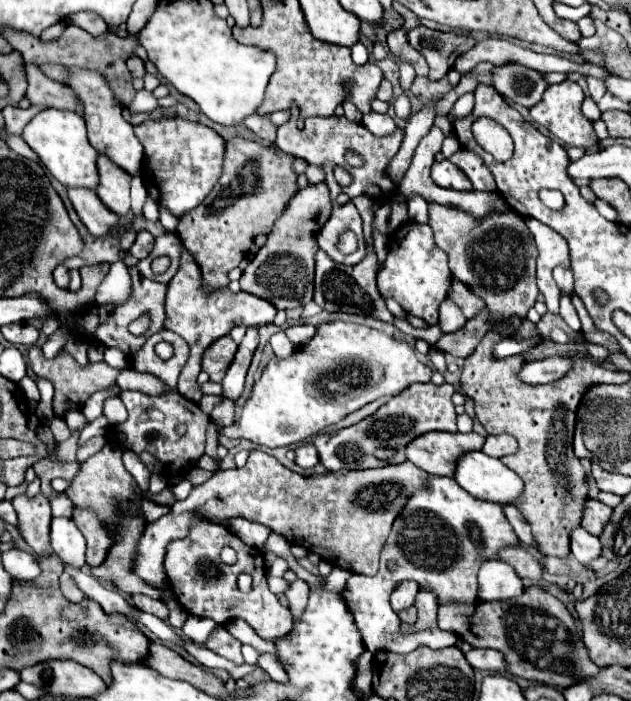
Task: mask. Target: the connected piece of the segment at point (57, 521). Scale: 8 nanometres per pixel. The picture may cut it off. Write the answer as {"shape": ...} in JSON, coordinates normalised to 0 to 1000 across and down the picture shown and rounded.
{"shape":[[[101,738],[82,740],[79,755],[82,783],[98,797],[101,806],[111,806],[117,812],[130,812],[136,806],[136,772],[127,755]]]}

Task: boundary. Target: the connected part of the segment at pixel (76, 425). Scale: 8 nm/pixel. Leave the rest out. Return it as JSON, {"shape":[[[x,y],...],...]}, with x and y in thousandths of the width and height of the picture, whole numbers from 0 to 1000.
{"shape":[[[120,583],[120,586],[108,586],[101,601],[108,603],[111,612],[127,612],[127,615],[130,615],[130,612],[136,609],[136,603],[139,603],[139,601],[133,598],[133,589],[130,589],[127,583]]]}

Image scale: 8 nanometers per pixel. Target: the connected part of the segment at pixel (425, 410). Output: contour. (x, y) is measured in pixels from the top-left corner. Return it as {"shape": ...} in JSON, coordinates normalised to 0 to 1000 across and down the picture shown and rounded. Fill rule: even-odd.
{"shape":[[[659,546],[640,555],[634,563],[609,575],[593,592],[574,598],[571,603],[539,612],[529,621],[507,618],[498,623],[498,638],[510,663],[520,672],[536,669],[590,669],[612,666],[624,660],[640,660],[640,638],[669,618],[678,615],[726,615],[723,589],[716,575],[719,552],[704,546],[691,552],[688,546]]]}

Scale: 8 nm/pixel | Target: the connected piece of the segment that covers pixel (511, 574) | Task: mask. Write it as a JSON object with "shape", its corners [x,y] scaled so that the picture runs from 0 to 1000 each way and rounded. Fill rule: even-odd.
{"shape":[[[777,797],[767,800],[761,809],[761,840],[758,840],[758,854],[767,857],[799,857],[824,849],[830,843],[827,826],[818,820],[818,815],[792,800],[792,797]]]}

